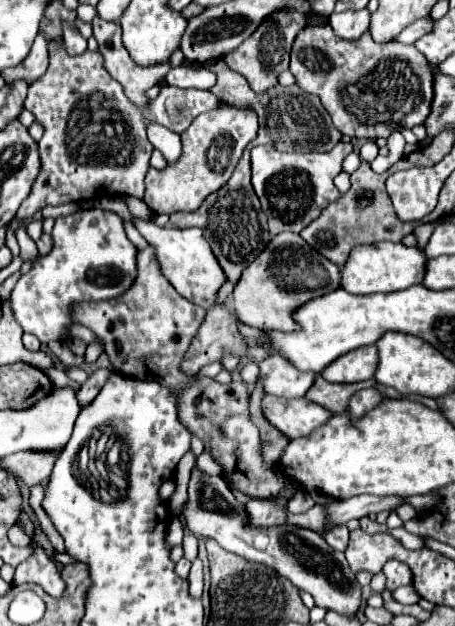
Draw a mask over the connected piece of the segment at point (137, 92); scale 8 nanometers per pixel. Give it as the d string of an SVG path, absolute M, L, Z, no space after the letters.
M94 18L94 20L92 20L92 26L94 26L94 36L96 36L96 40L98 40L98 48L100 48L102 56L104 56L104 66L106 66L106 70L122 84L124 94L130 98L130 102L134 102L138 108L146 108L146 106L148 106L146 90L152 88L154 84L158 84L160 78L168 74L170 64L166 62L166 64L160 64L160 66L142 68L142 66L138 66L138 64L130 58L128 50L124 48L120 24L116 24L116 22L106 22L106 20L102 20L102 18Z

